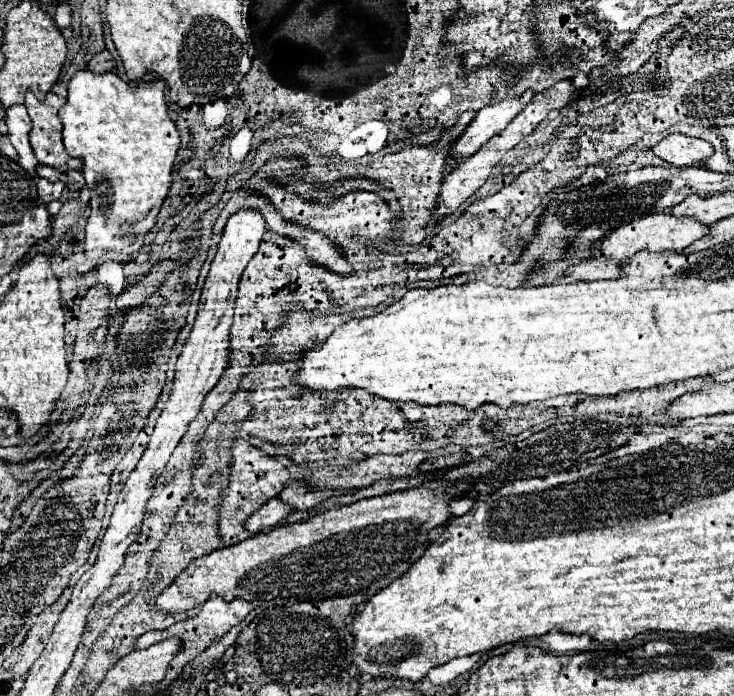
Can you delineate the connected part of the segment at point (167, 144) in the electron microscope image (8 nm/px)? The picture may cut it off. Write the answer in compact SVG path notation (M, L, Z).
M89 69L79 71L69 83L69 97L65 107L59 109L59 117L63 121L63 143L67 153L83 159L83 175L87 187L91 193L99 193L97 197L93 197L99 201L97 207L107 209L103 205L111 203L109 199L111 195L105 197L105 193L119 193L121 197L117 199L139 199L139 203L143 201L143 207L139 209L139 219L143 219L143 229L151 229L173 183L171 171L179 151L179 131L167 115L165 83L153 81L153 83L129 85L121 81L115 73L95 75Z

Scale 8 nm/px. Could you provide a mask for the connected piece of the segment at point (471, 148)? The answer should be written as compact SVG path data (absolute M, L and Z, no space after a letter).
M523 93L521 97L505 99L497 105L489 105L481 109L475 119L469 123L469 127L461 133L461 137L453 145L453 165L457 165L461 159L471 157L477 153L493 135L497 135L501 129L509 125L513 117L517 117L525 105L531 101L533 93Z

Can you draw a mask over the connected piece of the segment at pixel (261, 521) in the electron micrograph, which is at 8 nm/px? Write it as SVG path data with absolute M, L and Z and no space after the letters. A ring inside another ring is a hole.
M275 497L271 501L267 501L267 505L263 505L263 509L259 509L255 513L255 517L249 519L249 523L245 523L245 529L249 533L269 531L269 529L285 523L291 513L293 513L293 507L283 503L279 497Z

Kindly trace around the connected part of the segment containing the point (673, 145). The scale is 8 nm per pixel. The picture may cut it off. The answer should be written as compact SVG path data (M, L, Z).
M673 133L665 137L661 143L657 143L653 147L653 153L665 159L669 165L683 169L691 165L703 165L705 159L711 157L715 151L707 141Z

